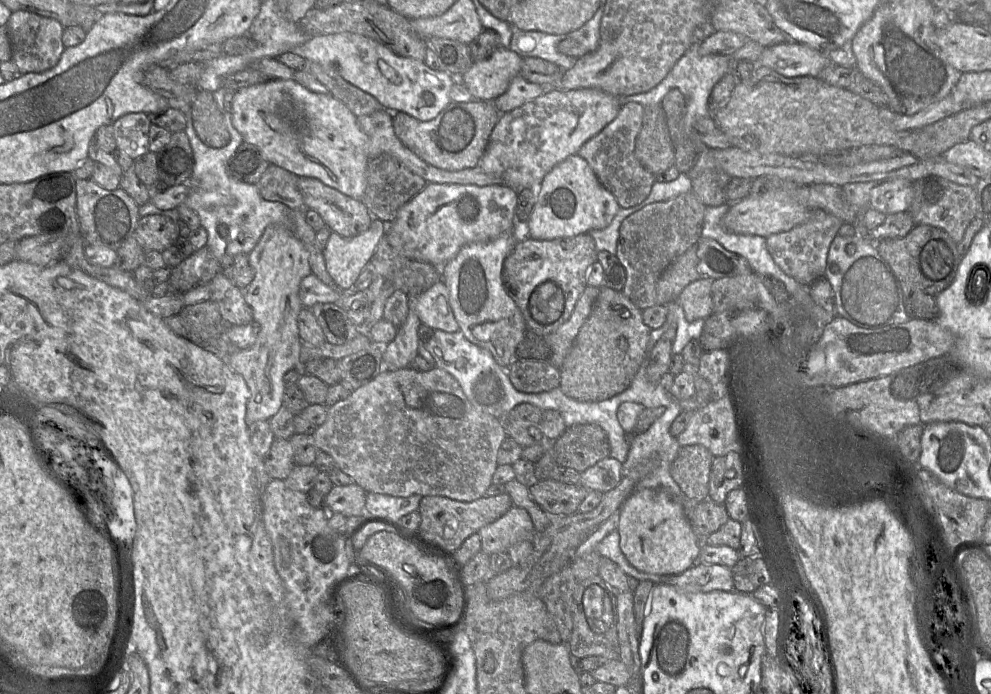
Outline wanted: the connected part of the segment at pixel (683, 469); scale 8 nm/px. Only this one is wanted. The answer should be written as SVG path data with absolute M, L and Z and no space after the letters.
M702 445L680 447L673 461L670 474L683 491L694 501L708 498L709 478L714 456Z

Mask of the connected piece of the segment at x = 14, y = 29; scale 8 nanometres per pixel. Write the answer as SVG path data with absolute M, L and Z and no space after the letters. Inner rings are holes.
M24 10L14 11L6 24L6 31L11 43L11 60L22 74L39 73L53 68L65 49L62 42L64 27L53 18Z

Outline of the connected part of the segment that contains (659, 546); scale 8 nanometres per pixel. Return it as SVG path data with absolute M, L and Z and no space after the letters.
M635 489L620 508L618 532L621 551L639 571L674 576L698 562L702 547L700 539L681 502L664 489Z

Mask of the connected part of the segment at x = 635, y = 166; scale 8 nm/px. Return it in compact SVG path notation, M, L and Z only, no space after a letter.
M626 103L617 117L585 142L578 152L588 162L601 184L615 196L621 208L632 208L642 203L657 180L657 176L645 169L635 156L636 139L642 127L643 116L644 107L641 104Z

